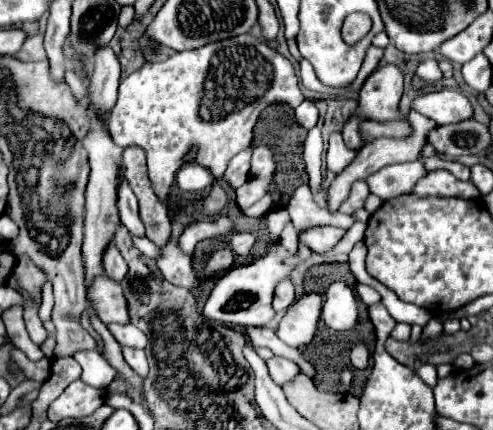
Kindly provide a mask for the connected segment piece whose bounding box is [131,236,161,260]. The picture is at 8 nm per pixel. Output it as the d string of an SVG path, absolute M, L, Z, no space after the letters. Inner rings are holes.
M131 236L131 238L133 238L133 244L141 250L141 254L145 254L147 258L153 258L153 260L159 258L161 250L149 238L135 238L135 236Z

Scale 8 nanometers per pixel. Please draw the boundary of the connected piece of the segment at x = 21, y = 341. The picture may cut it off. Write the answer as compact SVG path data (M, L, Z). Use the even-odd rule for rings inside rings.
M21 306L9 308L7 314L3 314L3 322L5 322L7 334L13 340L13 346L17 346L19 350L23 350L29 360L41 360L41 358L45 358L43 350L37 344L33 344L29 340L29 336L27 336L27 330L25 330L25 324L23 324L23 310L21 310Z

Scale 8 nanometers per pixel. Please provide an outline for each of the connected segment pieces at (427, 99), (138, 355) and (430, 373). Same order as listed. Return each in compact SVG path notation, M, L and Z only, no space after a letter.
M437 90L431 94L421 94L413 100L411 108L435 120L439 126L473 118L473 106L459 90Z
M123 348L123 358L127 360L127 364L139 374L139 376L147 376L149 368L147 368L147 360L145 360L145 352L143 350L135 350L135 348Z
M421 364L415 372L417 372L417 376L419 376L427 386L435 386L435 382L437 382L437 372L435 372L435 366L433 366L433 364Z

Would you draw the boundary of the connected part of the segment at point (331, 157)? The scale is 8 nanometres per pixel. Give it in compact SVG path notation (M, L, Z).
M333 132L329 136L329 150L327 150L327 168L333 172L341 172L351 164L351 160L357 156L357 150L349 150L345 144L339 142L339 132Z

